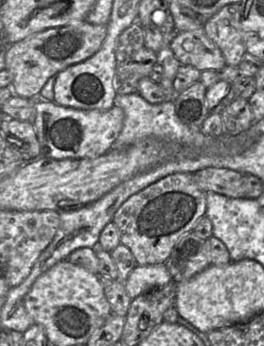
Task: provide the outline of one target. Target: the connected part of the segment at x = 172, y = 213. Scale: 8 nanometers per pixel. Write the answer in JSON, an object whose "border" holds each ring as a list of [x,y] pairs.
{"border":[[[175,173],[168,175],[144,188],[125,201],[113,216],[120,243],[133,253],[138,265],[165,263],[180,238],[193,231],[197,221],[206,214],[207,192],[193,180],[193,173]]]}

